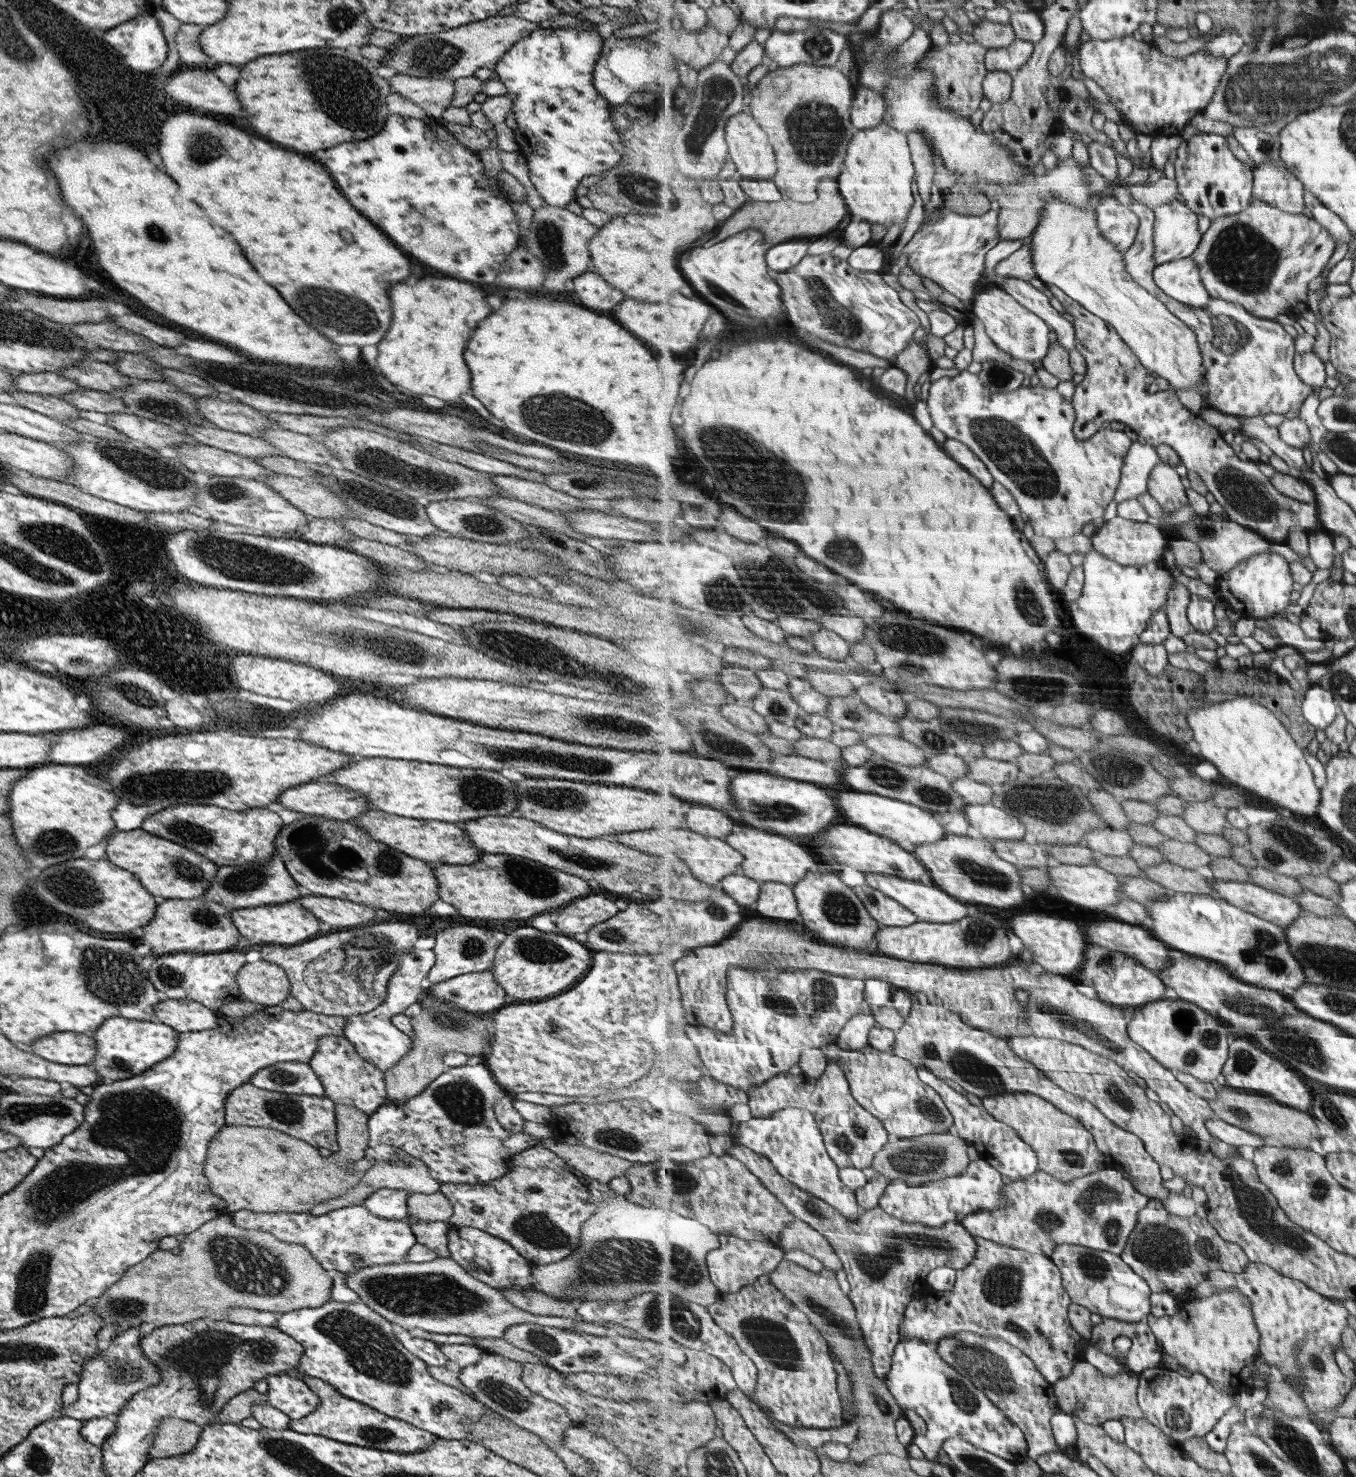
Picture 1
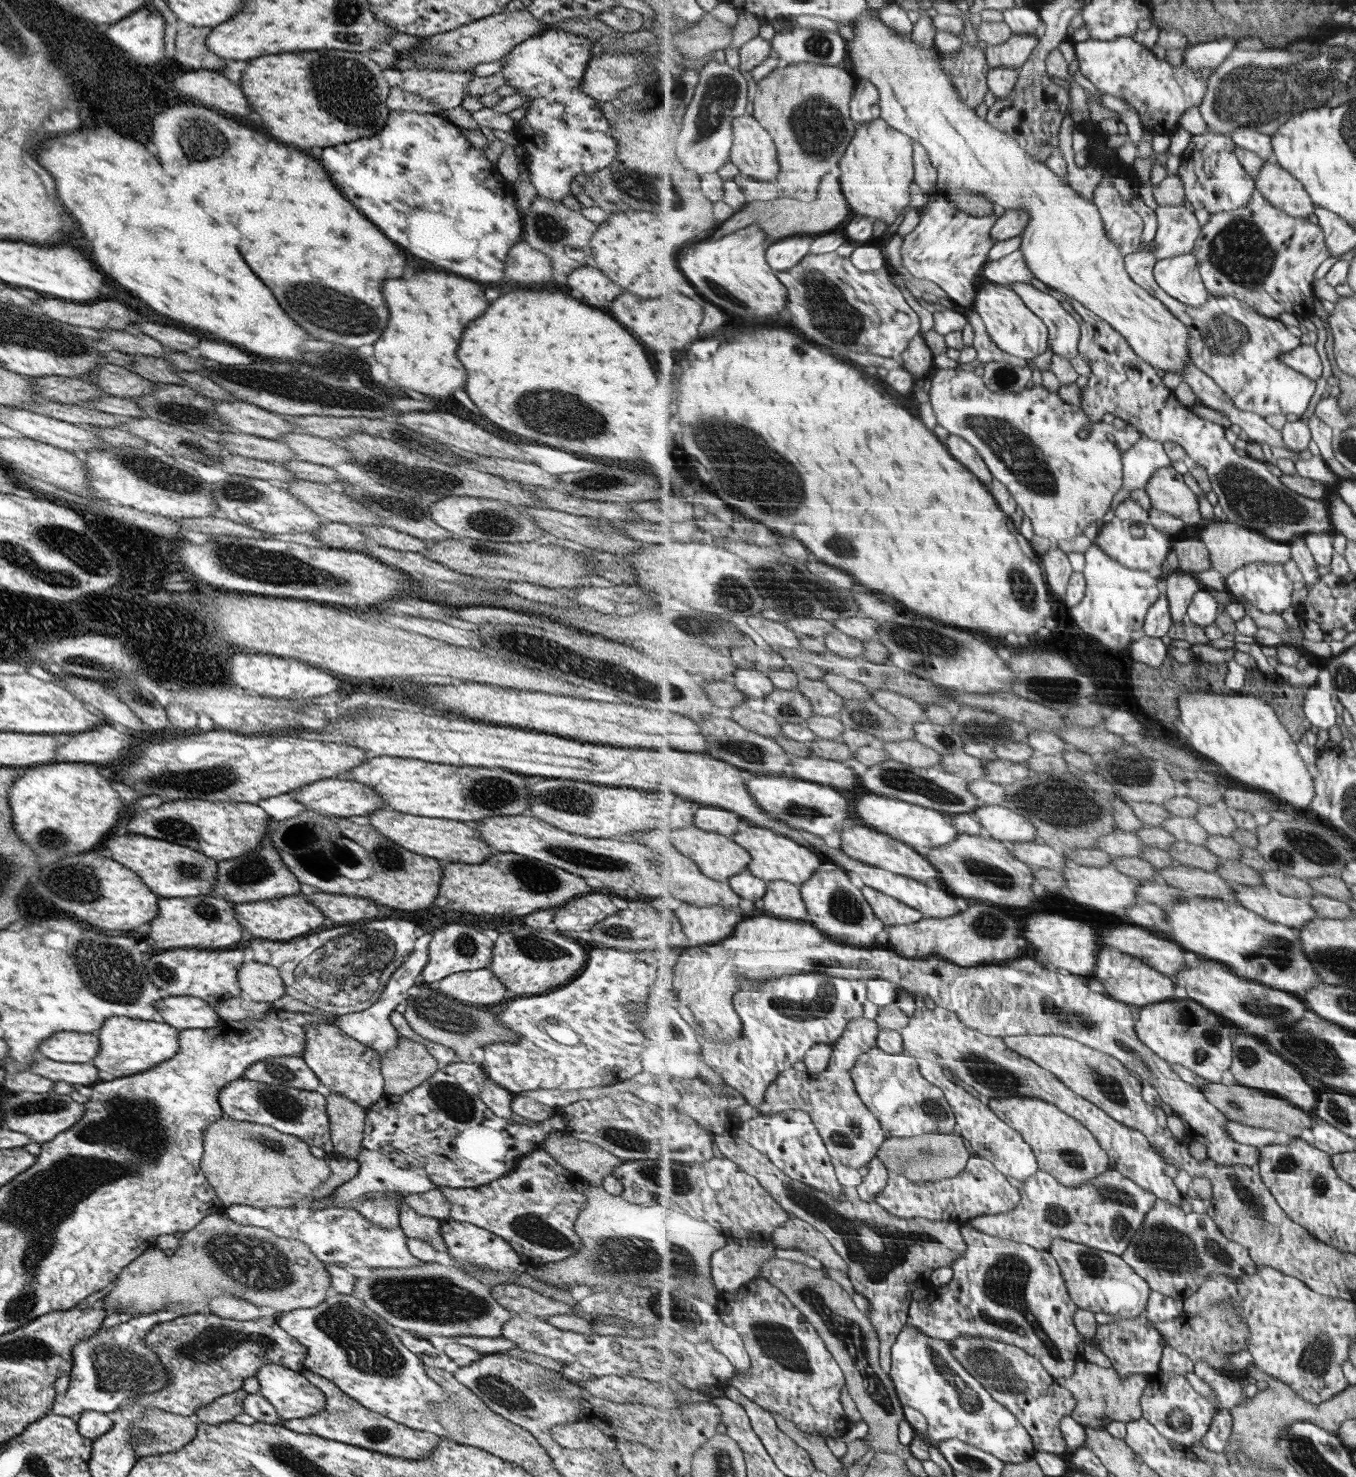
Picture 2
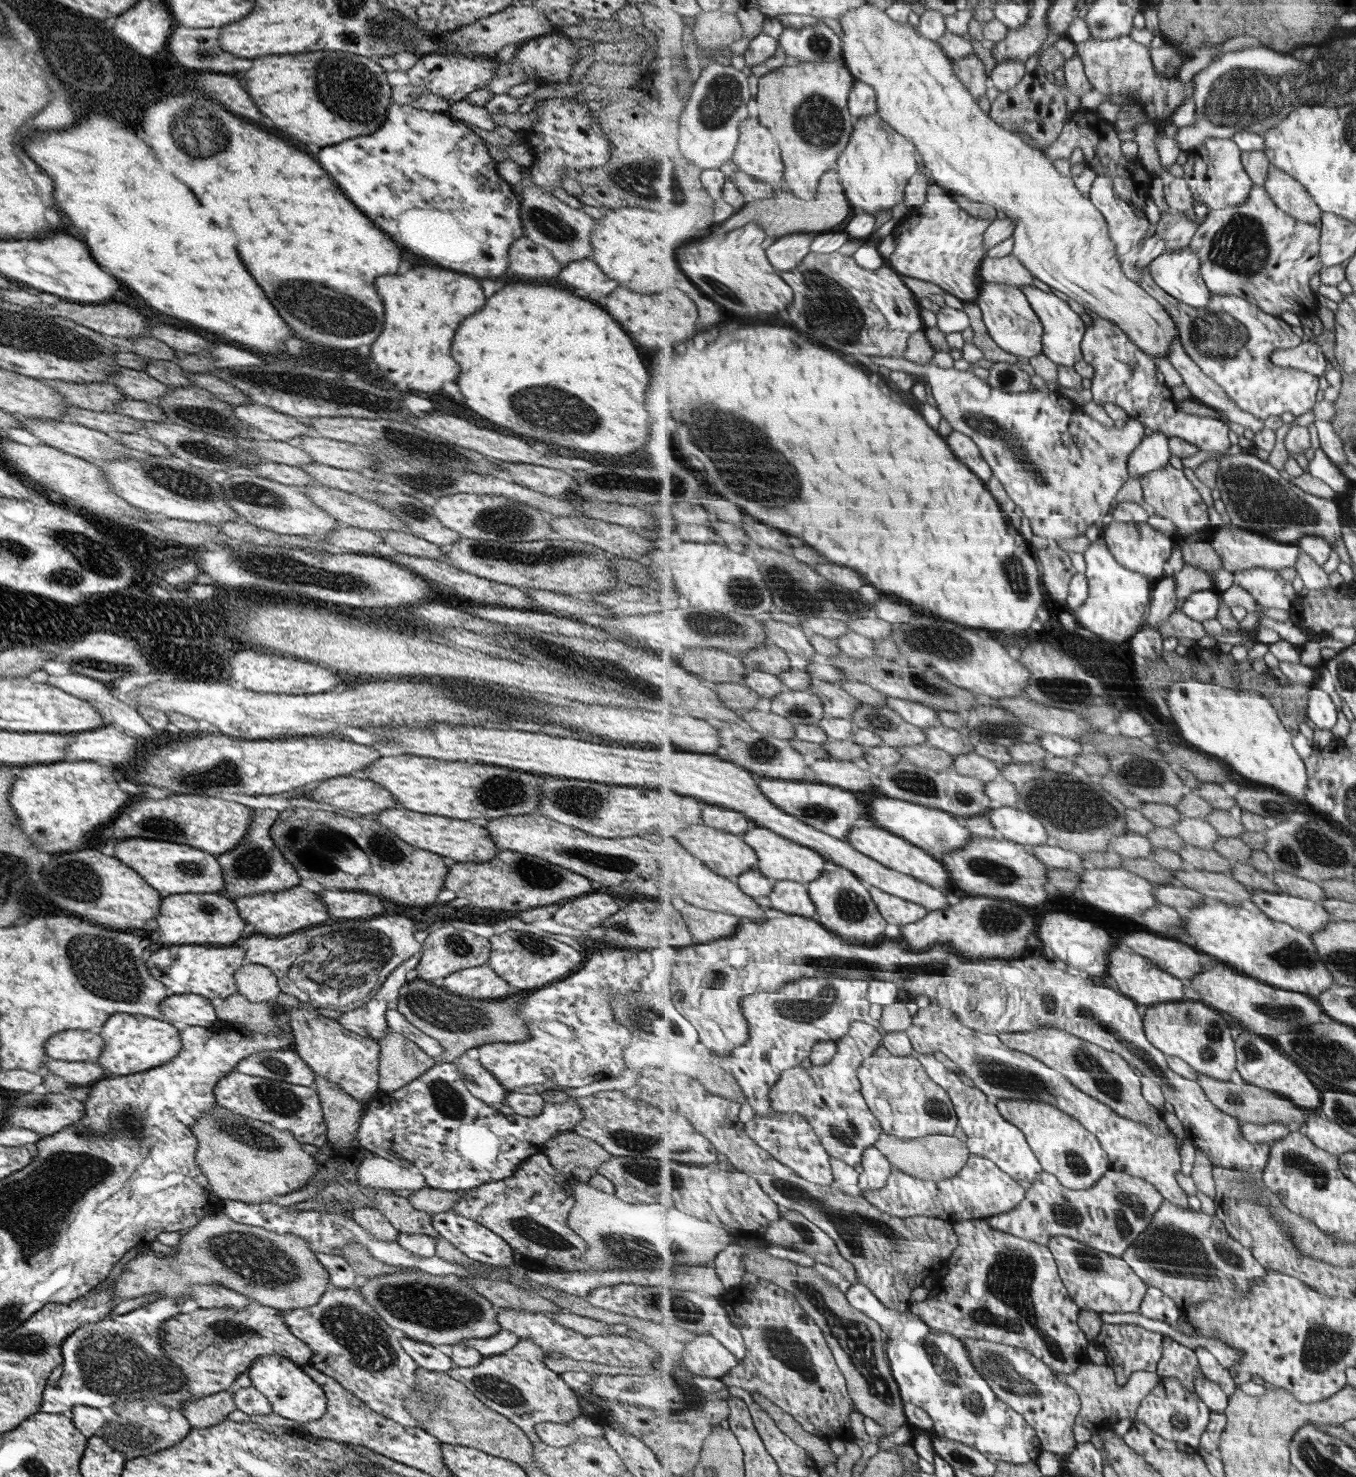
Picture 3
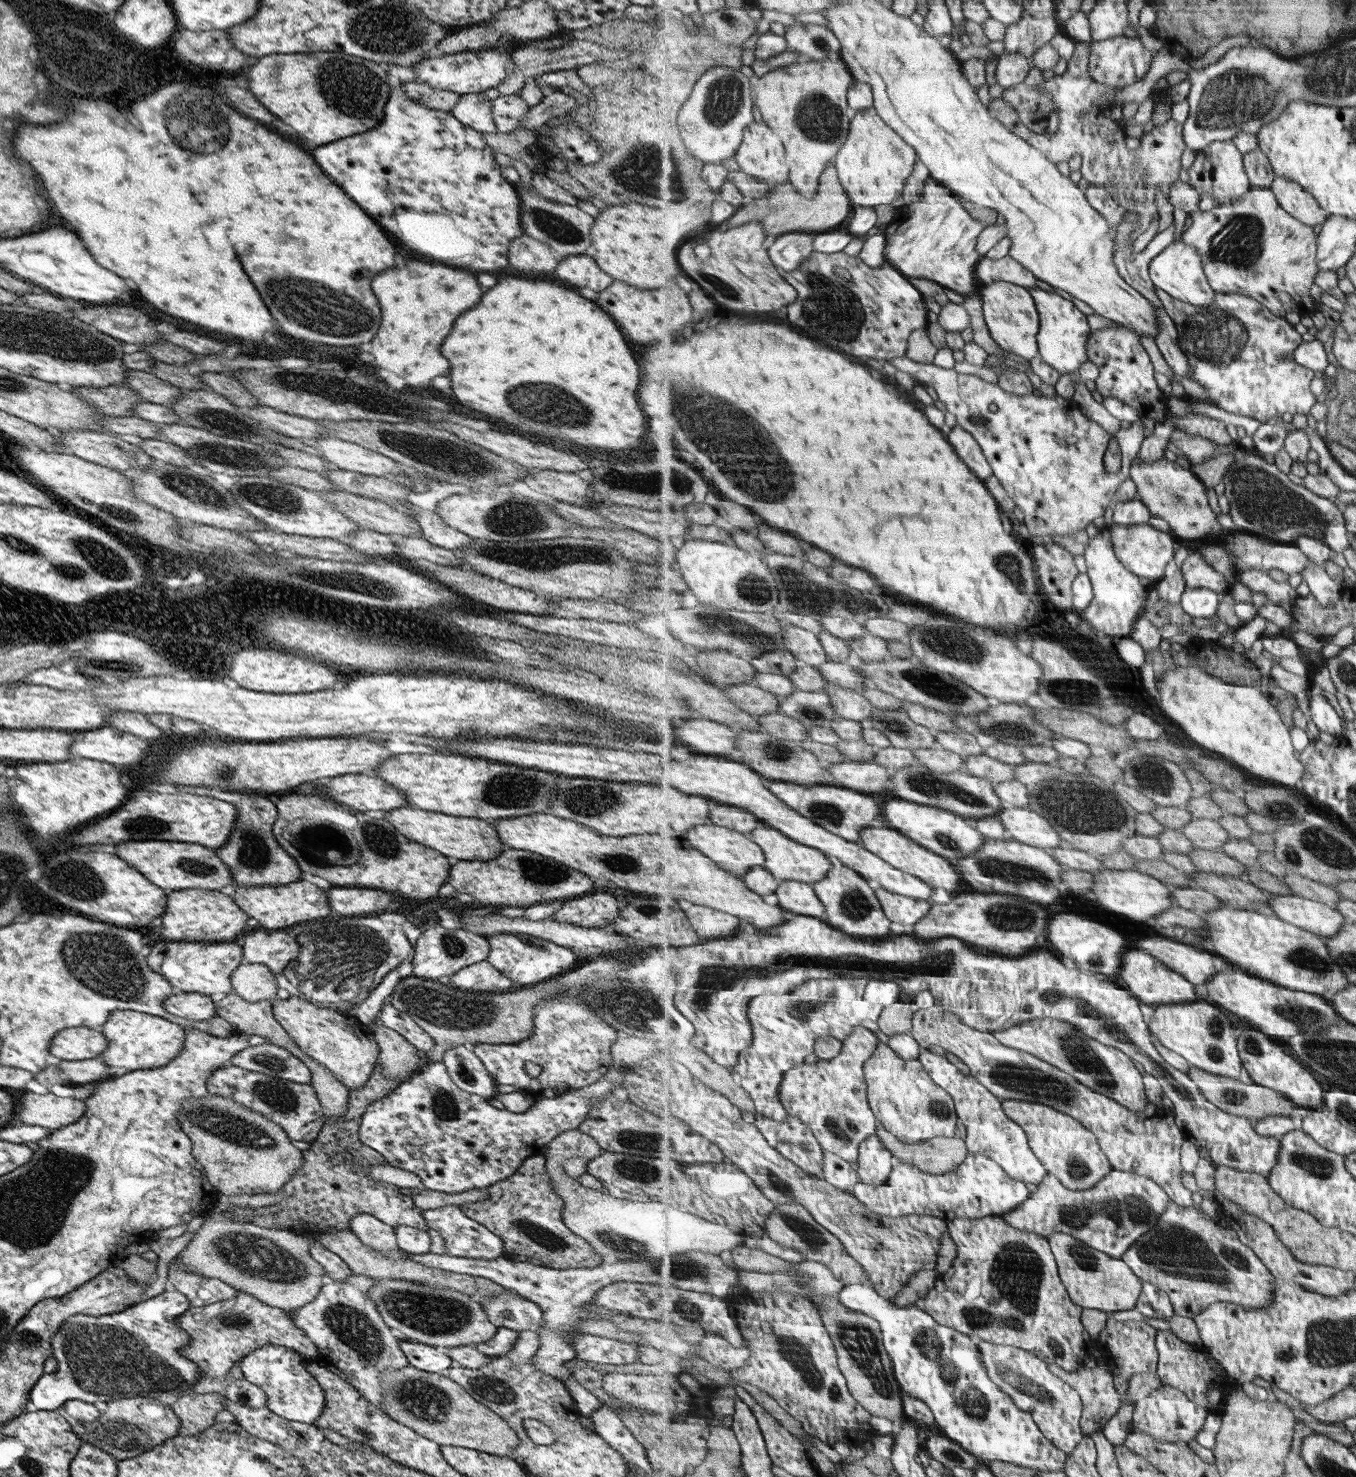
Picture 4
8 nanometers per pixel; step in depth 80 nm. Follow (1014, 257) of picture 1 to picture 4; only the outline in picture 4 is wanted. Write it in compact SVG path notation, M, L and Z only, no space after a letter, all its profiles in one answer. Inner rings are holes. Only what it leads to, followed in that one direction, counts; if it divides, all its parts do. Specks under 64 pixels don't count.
M1011 256L1001 259L983 257L976 268L981 285L1009 281L1028 289L1037 286L1038 278Z

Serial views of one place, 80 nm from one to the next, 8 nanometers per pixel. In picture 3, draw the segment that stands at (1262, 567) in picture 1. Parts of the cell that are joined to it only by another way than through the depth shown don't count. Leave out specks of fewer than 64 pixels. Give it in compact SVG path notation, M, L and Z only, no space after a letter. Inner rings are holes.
M1251 568L1233 574L1234 583L1248 590L1262 610L1292 607L1298 594L1288 578L1279 571L1267 568Z

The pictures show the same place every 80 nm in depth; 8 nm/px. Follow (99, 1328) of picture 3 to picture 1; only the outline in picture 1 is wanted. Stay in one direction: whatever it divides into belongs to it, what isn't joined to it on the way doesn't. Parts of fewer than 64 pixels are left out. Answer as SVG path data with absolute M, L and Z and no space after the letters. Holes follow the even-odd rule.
M153 1323L121 1328L121 1332L109 1340L105 1350L98 1350L95 1358L85 1360L80 1379L76 1382L76 1399L70 1405L62 1404L60 1414L75 1420L89 1420L95 1417L114 1418L130 1396L157 1384L160 1381L159 1371L145 1358L139 1345L140 1340L153 1328Z

